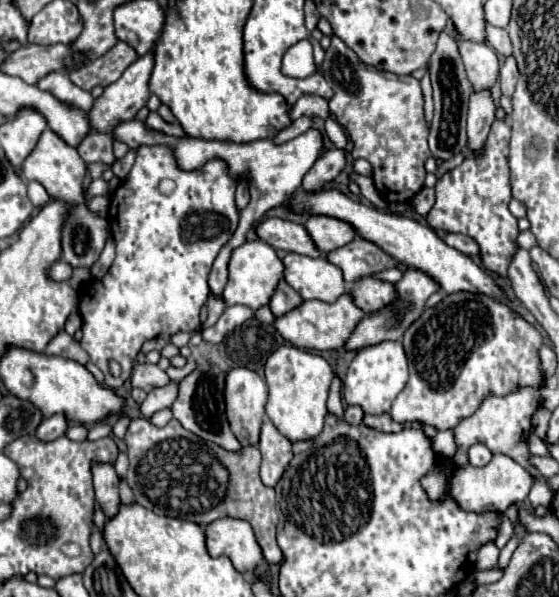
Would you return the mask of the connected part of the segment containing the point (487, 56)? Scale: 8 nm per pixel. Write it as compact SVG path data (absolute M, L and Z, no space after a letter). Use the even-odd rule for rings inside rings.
M464 40L458 44L462 62L466 66L468 80L474 84L476 90L492 88L498 76L498 58L496 52L488 44L478 44Z

